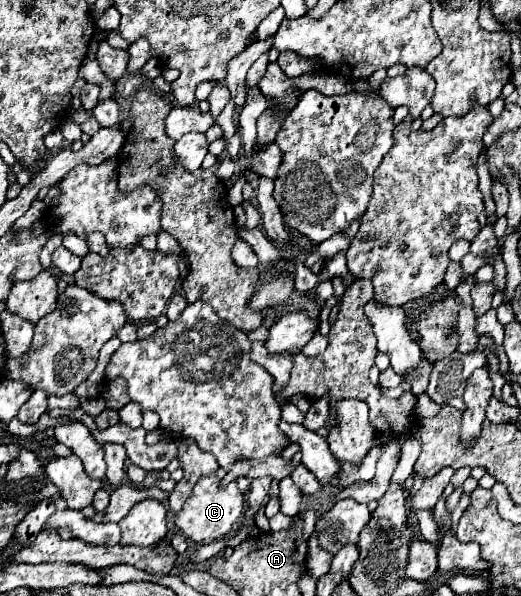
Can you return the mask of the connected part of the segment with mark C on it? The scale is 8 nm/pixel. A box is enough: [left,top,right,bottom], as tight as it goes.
[175,475,245,543]

